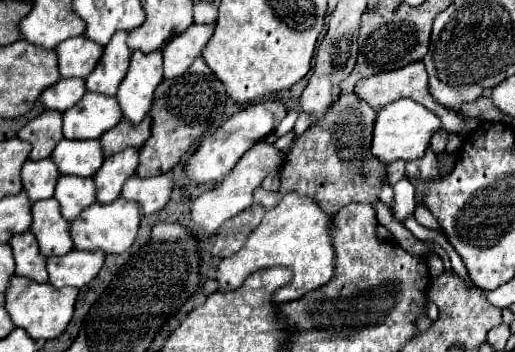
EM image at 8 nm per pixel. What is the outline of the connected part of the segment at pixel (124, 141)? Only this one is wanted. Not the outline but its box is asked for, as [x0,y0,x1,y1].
[100,115,150,157]

